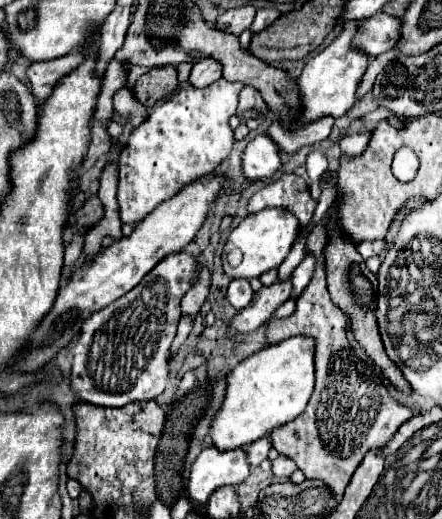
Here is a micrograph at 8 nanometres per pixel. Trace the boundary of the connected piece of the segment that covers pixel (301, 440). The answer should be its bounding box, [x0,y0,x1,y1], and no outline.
[267,218,413,498]

